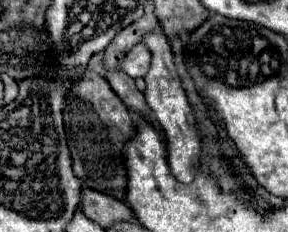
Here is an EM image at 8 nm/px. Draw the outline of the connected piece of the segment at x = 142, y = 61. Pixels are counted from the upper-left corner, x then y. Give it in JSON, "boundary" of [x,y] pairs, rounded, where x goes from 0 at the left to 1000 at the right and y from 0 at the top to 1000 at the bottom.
{"boundary":[[[476,190],[462,198],[434,250],[420,259],[420,302],[434,319],[448,319],[455,336],[483,336],[483,328],[503,328],[510,302],[517,302],[517,259],[524,259],[524,224],[503,216],[497,190]]]}

